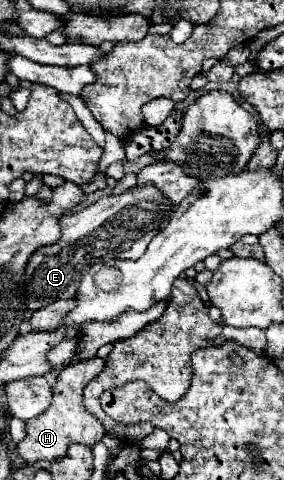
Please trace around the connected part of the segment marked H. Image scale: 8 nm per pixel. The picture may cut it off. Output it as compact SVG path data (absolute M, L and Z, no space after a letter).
M92 358L92 360L84 360L84 362L74 362L70 366L64 366L60 372L58 372L58 378L52 386L52 404L44 410L44 414L28 420L28 428L26 428L26 438L16 446L16 452L18 456L28 462L28 464L34 464L38 460L58 460L66 454L68 446L74 444L74 442L80 442L80 444L86 444L86 446L92 446L96 442L100 442L104 438L104 428L100 424L100 420L96 416L92 416L86 406L84 406L84 396L82 396L82 390L84 386L96 376L100 374L104 368L104 360L102 358Z

